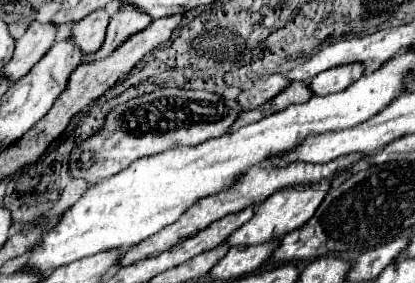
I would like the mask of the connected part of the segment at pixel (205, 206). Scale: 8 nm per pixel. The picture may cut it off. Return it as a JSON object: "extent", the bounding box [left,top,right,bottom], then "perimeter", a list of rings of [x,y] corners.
{"extent":[119,155,363,267],"perimeter":[[[347,155],[347,157],[341,157],[341,159],[335,159],[335,161],[329,161],[329,163],[291,163],[287,167],[261,167],[257,165],[255,169],[247,169],[247,173],[243,173],[243,177],[239,177],[239,185],[235,185],[235,189],[227,189],[227,193],[217,193],[215,197],[203,197],[203,201],[197,201],[191,209],[187,209],[187,213],[183,213],[183,217],[179,217],[179,221],[167,225],[167,229],[161,229],[159,233],[155,233],[155,237],[149,237],[147,241],[141,241],[139,245],[127,249],[121,253],[121,259],[119,259],[119,267],[125,267],[125,265],[131,265],[135,261],[141,261],[141,259],[147,259],[147,257],[153,257],[153,255],[159,255],[167,249],[171,249],[173,245],[177,245],[179,241],[203,231],[207,225],[211,225],[213,221],[229,215],[229,213],[237,213],[249,205],[255,205],[255,203],[261,203],[265,201],[271,193],[283,189],[283,187],[289,187],[289,185],[301,185],[301,183],[315,183],[315,181],[321,181],[325,177],[333,177],[335,173],[341,173],[345,167],[351,167],[353,163],[357,163],[363,155]]]}

